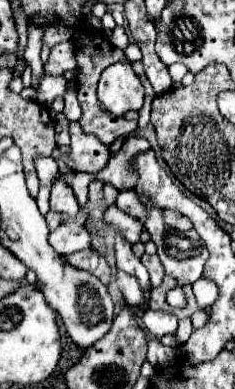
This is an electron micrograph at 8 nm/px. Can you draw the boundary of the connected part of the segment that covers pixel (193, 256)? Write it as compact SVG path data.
M139 195L139 199L141 199L141 201L147 205L147 209L149 209L149 217L147 217L145 229L147 229L147 233L151 235L151 241L157 245L157 255L159 255L163 267L165 267L165 273L167 273L167 275L173 275L173 277L179 281L179 285L195 283L195 281L201 277L203 265L205 265L205 261L207 261L207 257L209 257L205 245L201 243L201 237L199 237L197 231L193 231L193 229L187 231L187 233L183 233L183 235L175 233L173 229L167 229L165 223L163 223L163 215L161 215L163 211L149 207L149 199L147 199L145 195Z

